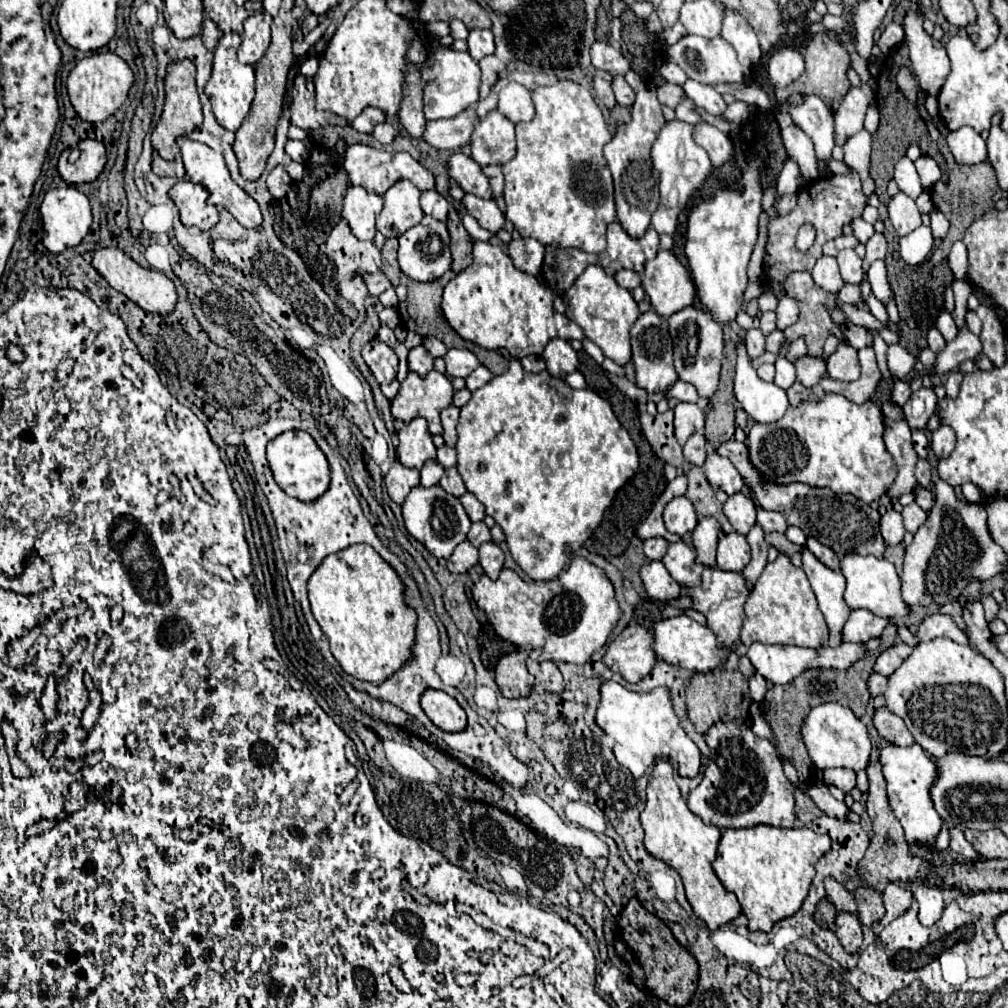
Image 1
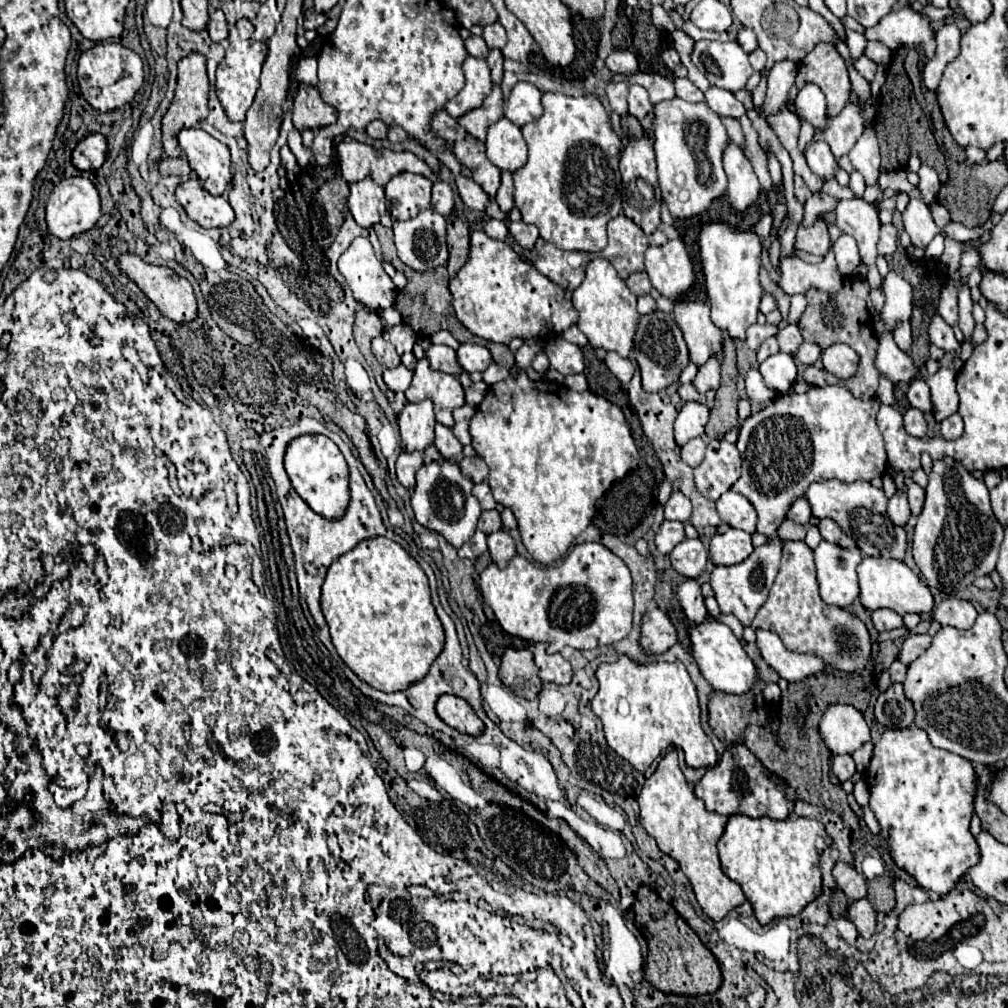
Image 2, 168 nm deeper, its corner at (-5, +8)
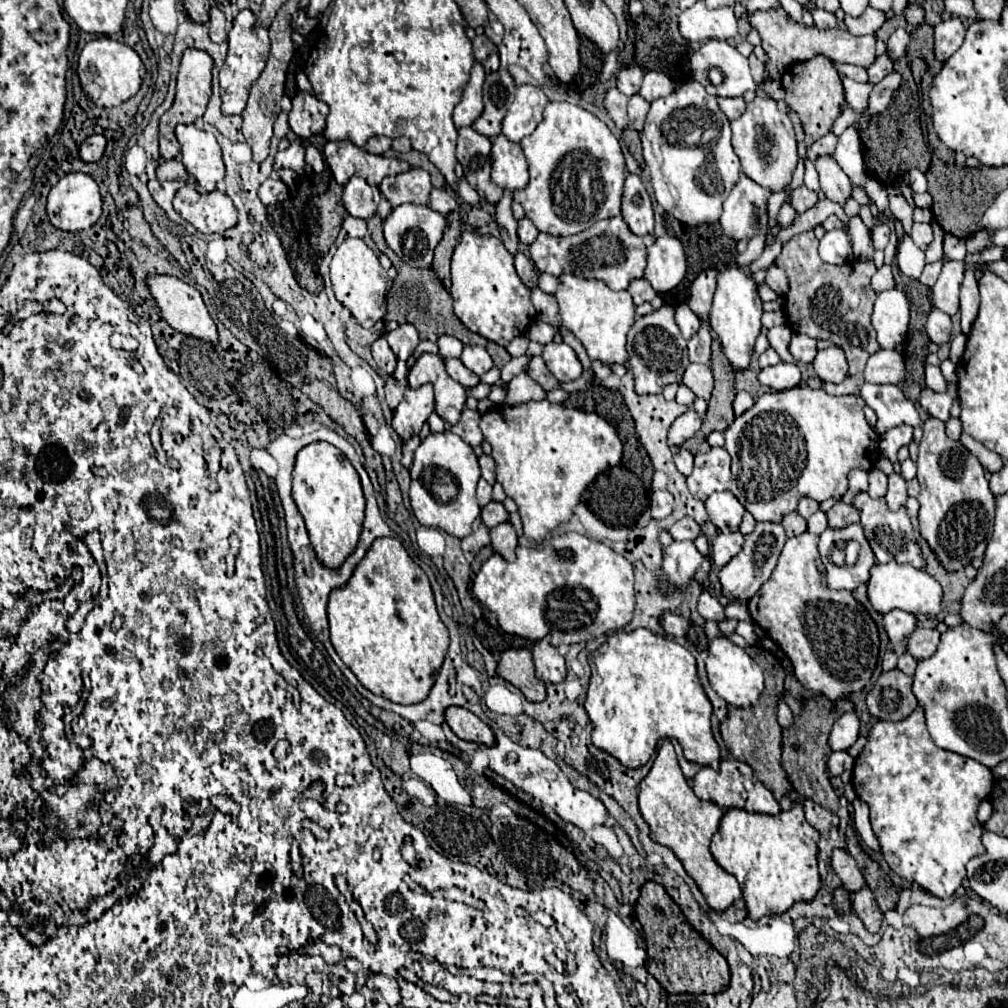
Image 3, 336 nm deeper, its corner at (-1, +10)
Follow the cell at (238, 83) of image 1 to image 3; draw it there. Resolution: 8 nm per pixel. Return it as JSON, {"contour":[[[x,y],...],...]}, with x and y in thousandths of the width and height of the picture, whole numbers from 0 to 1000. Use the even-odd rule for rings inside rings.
{"contour":[[[239,10],[231,20],[231,28],[227,30],[227,54],[217,69],[217,93],[219,93],[219,109],[223,115],[237,115],[243,109],[245,95],[249,83],[257,77],[263,67],[267,54],[267,34],[263,28],[253,26],[253,16],[249,10]]]}

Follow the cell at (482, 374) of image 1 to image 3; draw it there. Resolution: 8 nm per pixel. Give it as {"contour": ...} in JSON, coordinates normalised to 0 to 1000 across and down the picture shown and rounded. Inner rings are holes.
{"contour":[[[517,353],[517,355],[507,355],[499,365],[497,365],[497,379],[505,379],[509,373],[513,373],[515,369],[523,367],[525,355]]]}

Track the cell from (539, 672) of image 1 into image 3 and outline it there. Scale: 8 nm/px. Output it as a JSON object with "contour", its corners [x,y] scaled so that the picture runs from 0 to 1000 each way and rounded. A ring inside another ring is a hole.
{"contour":[[[545,633],[531,637],[529,657],[531,657],[531,663],[533,663],[533,673],[537,673],[541,677],[549,677],[549,679],[561,675],[561,669],[563,669],[561,655],[553,647],[553,643],[549,643],[545,639]]]}

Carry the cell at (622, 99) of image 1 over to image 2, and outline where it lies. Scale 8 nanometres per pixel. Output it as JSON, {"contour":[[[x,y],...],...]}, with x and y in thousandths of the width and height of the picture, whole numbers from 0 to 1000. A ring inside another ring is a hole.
{"contour":[[[626,83],[624,85],[624,113],[628,113],[634,121],[642,121],[642,113],[648,109],[648,103],[644,99],[644,93],[638,85]]]}

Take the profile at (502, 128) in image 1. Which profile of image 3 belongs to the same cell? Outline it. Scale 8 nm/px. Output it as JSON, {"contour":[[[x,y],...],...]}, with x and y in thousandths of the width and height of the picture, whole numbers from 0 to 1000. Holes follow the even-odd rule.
{"contour":[[[499,133],[489,139],[489,169],[487,179],[503,188],[515,188],[525,181],[523,161],[513,141],[507,141]]]}

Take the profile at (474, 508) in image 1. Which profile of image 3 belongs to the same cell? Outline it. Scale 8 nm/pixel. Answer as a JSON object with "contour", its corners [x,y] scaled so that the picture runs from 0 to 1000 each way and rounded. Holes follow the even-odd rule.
{"contour":[[[479,474],[475,476],[475,482],[473,482],[473,496],[475,496],[475,502],[483,502],[487,498],[487,480],[483,480]]]}

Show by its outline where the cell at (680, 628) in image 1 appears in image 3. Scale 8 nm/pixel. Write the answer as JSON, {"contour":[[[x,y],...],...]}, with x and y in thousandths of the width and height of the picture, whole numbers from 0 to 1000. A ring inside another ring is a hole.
{"contour":[[[719,631],[705,633],[701,639],[701,653],[699,653],[699,667],[703,673],[705,683],[723,698],[723,700],[745,700],[755,685],[757,685],[757,667],[751,657],[731,639],[727,639]]]}

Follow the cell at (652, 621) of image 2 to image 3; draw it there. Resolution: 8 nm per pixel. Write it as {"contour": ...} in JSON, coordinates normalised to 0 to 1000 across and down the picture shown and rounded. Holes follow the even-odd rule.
{"contour":[[[660,607],[660,609],[656,611],[654,617],[656,617],[660,629],[662,629],[662,631],[668,631],[668,633],[676,633],[676,631],[680,631],[682,621],[684,621],[684,615],[680,615],[678,611],[668,609],[668,607]]]}

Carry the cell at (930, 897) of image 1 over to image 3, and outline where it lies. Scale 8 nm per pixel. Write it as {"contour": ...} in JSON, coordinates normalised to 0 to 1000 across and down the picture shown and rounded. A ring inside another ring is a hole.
{"contour":[[[914,702],[894,716],[870,716],[862,726],[856,746],[848,752],[846,762],[848,786],[864,802],[864,819],[882,861],[930,891],[941,891],[955,877],[959,855],[977,845],[973,839],[975,819],[967,808],[973,794],[979,792],[983,778],[985,768],[981,762],[926,738]]]}

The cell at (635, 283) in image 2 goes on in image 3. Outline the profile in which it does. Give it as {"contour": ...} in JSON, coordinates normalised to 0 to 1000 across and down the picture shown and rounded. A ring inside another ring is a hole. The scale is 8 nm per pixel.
{"contour":[[[632,276],[632,278],[628,278],[626,282],[624,282],[624,292],[628,294],[628,300],[634,304],[634,302],[638,302],[638,300],[646,300],[648,296],[650,296],[650,288],[648,288],[648,284],[640,278],[640,276]]]}

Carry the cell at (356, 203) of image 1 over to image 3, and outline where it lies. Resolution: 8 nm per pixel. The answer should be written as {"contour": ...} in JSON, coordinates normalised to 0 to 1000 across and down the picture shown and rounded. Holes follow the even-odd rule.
{"contour":[[[350,175],[340,190],[342,206],[352,216],[368,216],[374,212],[374,202],[378,198],[378,190],[374,185],[366,185],[360,177]]]}

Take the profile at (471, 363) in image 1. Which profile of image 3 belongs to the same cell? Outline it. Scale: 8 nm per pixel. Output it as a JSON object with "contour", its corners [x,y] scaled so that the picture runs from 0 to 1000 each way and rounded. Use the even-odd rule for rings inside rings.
{"contour":[[[461,343],[461,345],[459,345],[459,351],[457,351],[457,359],[459,359],[467,369],[471,369],[473,373],[477,373],[477,371],[481,371],[483,367],[489,365],[487,353],[485,353],[483,347],[477,345],[477,343]]]}

